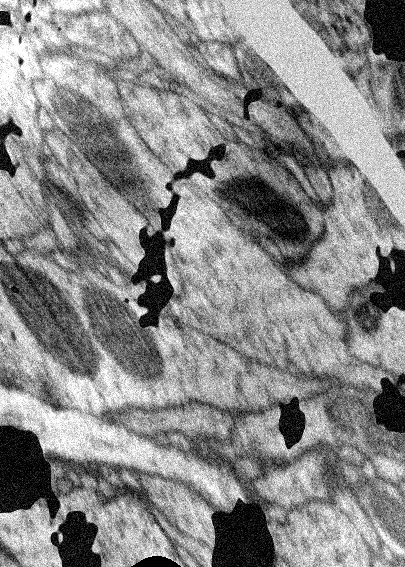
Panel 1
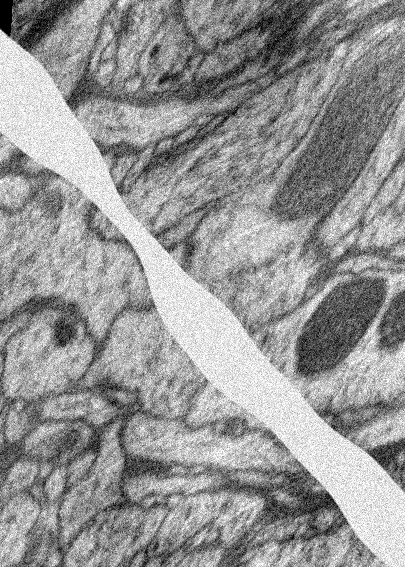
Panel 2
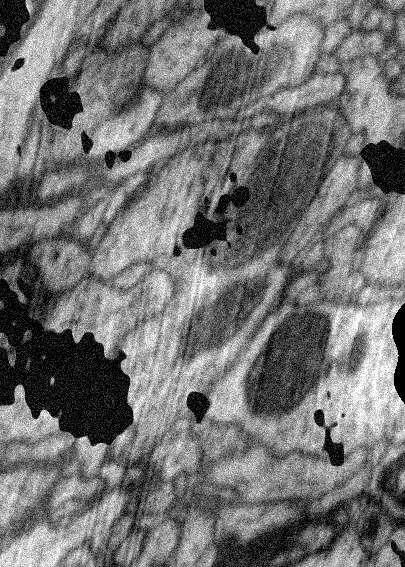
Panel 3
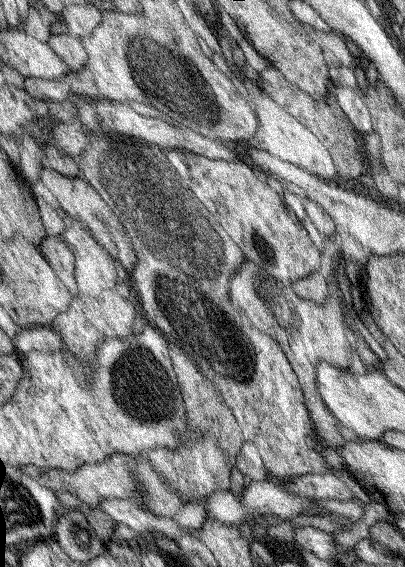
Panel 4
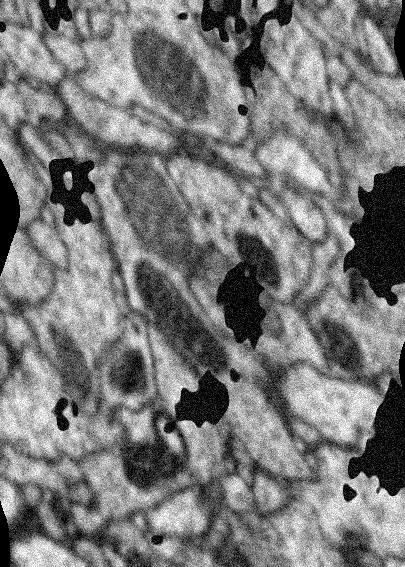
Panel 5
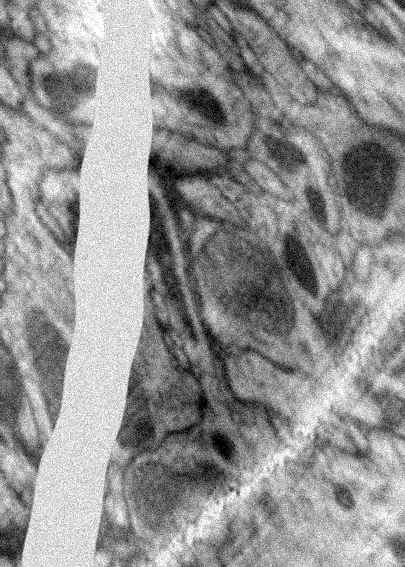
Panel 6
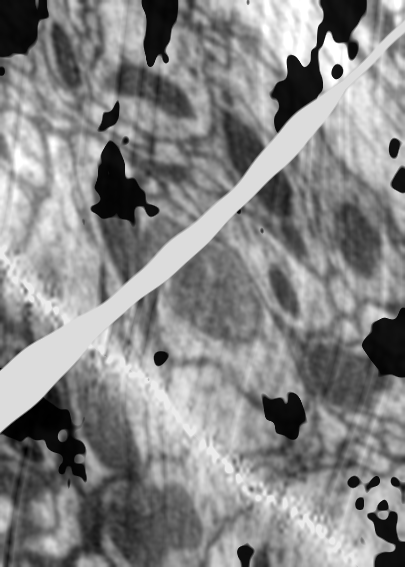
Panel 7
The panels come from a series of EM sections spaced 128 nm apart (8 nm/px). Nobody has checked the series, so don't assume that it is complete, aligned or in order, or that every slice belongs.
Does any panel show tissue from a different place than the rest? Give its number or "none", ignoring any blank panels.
none

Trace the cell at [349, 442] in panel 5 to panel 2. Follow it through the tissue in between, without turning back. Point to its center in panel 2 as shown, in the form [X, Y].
[46, 356]

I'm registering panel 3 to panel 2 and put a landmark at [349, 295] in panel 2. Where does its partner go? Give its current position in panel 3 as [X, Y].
[306, 324]

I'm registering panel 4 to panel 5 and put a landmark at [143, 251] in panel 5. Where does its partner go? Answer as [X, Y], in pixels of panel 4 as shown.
[167, 261]

